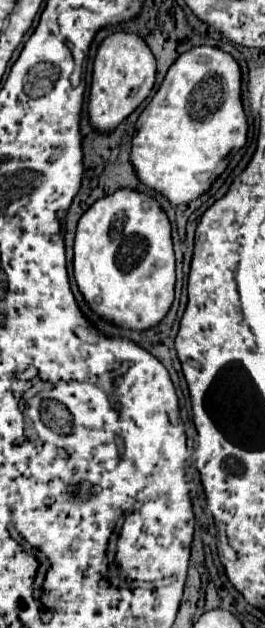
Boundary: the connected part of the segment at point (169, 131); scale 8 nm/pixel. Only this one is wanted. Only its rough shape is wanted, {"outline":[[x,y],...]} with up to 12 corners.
{"outline":[[195,46],[141,112],[131,166],[171,206],[247,140],[241,70]]}

